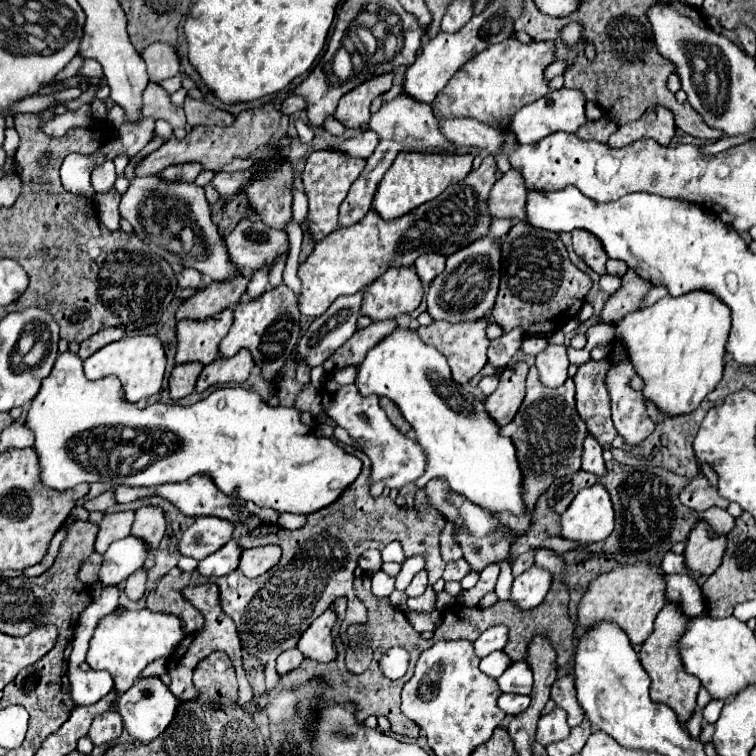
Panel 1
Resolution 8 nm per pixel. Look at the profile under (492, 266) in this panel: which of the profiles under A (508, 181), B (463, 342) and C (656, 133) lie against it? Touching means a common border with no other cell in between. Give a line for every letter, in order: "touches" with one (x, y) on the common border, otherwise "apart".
A: touches (503, 218)
B: touches (460, 322)
C: apart

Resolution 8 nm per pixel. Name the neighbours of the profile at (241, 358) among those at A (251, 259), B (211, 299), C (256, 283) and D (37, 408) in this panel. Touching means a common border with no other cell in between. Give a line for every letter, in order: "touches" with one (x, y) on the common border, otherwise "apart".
A: apart
B: apart
C: apart
D: touches (229, 385)

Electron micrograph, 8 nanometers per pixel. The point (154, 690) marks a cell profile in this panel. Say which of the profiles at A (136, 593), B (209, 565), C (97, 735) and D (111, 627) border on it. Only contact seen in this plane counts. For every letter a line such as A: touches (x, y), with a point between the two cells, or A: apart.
A: apart
B: apart
C: touches (121, 718)
D: touches (128, 689)

